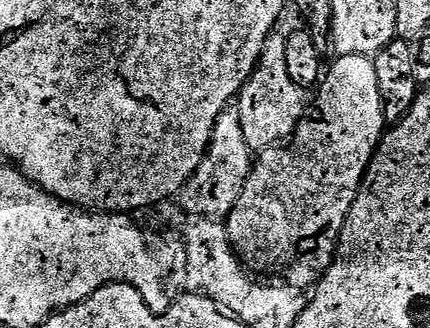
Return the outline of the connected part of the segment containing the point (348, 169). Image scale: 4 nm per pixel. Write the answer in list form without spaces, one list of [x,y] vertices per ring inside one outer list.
[[[361,55],[336,56],[334,60],[332,65],[330,62],[326,66],[317,86],[315,110],[312,113],[310,110],[308,116],[303,116],[300,121],[295,135],[297,147],[289,152],[279,147],[275,153],[269,150],[258,152],[237,203],[225,217],[231,245],[244,262],[267,261],[268,274],[285,270],[284,282],[300,287],[314,286],[317,281],[316,274],[313,275],[307,266],[299,262],[301,247],[315,237],[322,237],[329,244],[338,242],[345,219],[352,210],[357,192],[371,165],[372,155],[379,149],[385,132],[383,100],[374,60]]]

